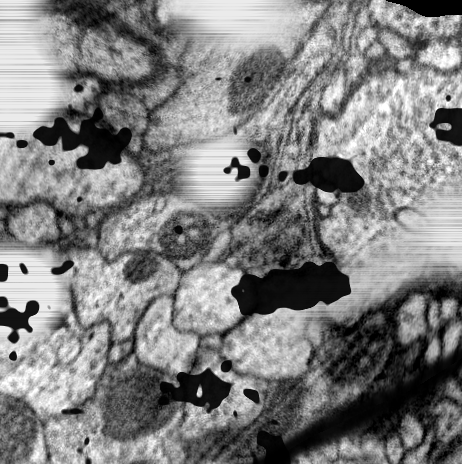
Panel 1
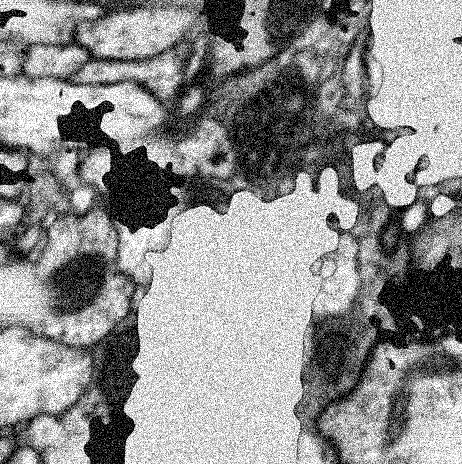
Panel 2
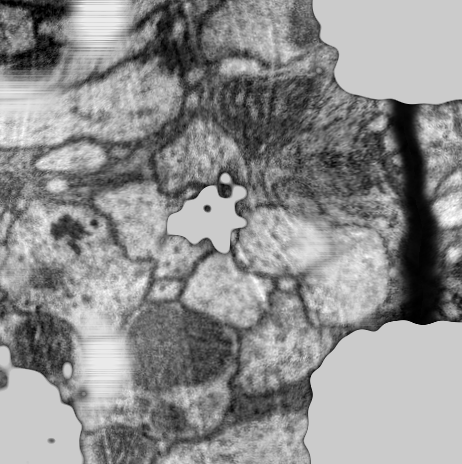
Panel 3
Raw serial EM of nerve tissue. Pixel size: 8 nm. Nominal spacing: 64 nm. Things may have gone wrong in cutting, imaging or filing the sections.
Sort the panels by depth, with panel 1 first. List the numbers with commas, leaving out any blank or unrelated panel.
1, 3, 2

